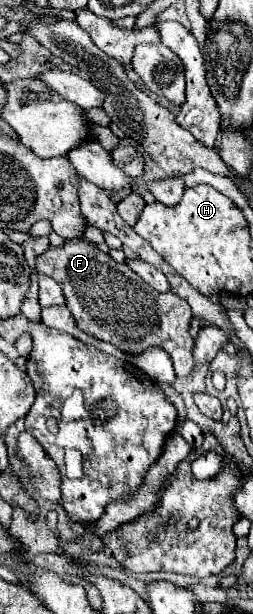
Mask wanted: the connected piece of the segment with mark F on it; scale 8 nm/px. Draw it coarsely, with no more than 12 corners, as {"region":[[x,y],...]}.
{"region":[[86,240],[50,246],[86,334],[192,374],[192,310]]}

